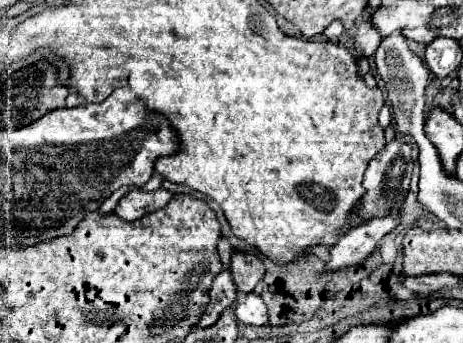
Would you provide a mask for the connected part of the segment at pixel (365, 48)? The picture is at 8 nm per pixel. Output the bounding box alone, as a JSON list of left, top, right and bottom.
[355,19,383,57]

